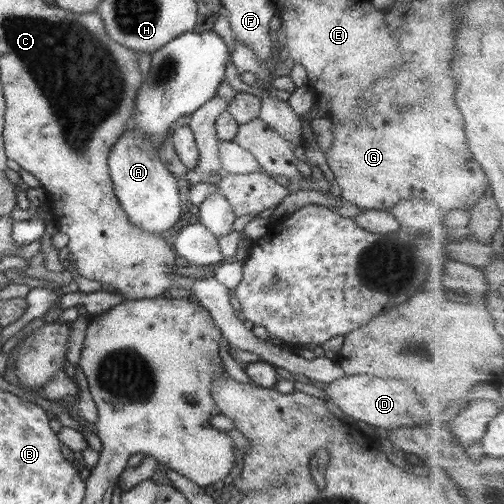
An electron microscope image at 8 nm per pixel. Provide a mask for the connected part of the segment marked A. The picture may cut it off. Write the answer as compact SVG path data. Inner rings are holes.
M135 128L125 130L122 136L113 144L110 149L109 157L106 160L109 176L113 186L113 194L117 198L121 210L125 212L129 222L145 232L160 234L168 228L173 229L181 220L181 210L179 209L179 180L176 175L167 171L165 166L159 161L157 149L142 138L141 132Z

